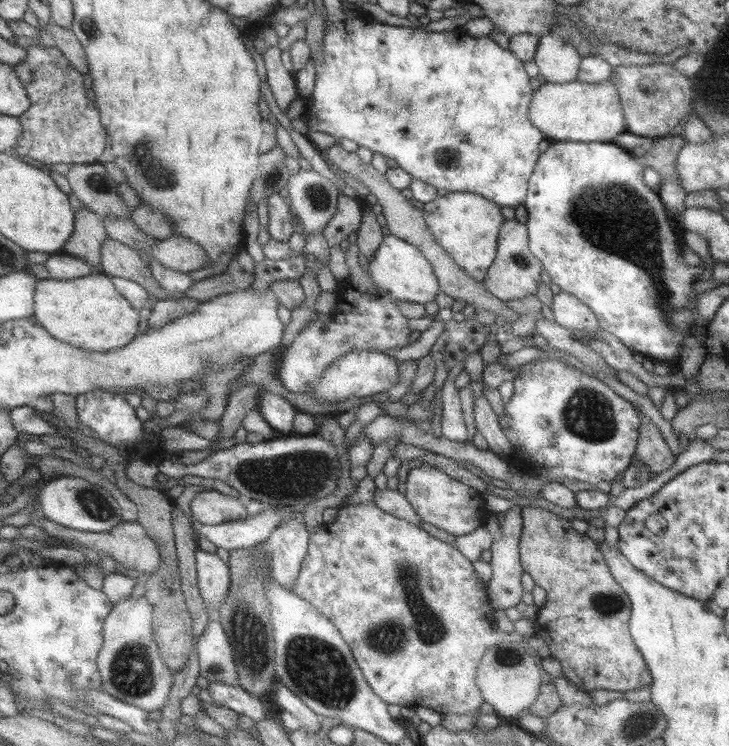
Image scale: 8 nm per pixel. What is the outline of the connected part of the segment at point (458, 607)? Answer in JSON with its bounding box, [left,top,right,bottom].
[293,502,526,717]

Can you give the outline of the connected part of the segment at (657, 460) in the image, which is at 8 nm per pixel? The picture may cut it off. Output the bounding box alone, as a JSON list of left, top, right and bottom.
[633,405,675,473]

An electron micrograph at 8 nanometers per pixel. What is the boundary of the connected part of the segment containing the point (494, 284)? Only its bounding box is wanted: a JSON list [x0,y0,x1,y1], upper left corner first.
[483,220,542,301]

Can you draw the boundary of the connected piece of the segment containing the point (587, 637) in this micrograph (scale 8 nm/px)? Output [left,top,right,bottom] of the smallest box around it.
[518,506,652,693]

